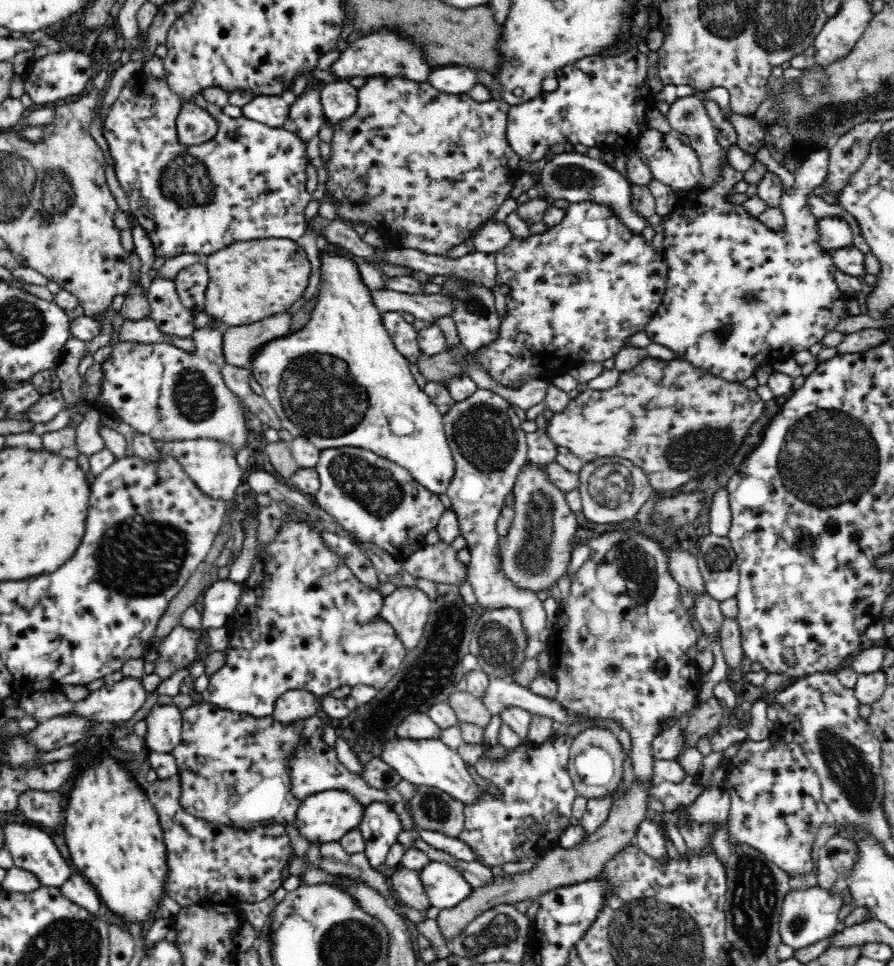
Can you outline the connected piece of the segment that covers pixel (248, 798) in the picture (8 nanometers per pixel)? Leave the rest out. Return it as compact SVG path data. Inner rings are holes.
M201 702L190 705L181 712L182 733L180 744L172 753L180 777L180 805L186 812L208 822L218 822L230 828L252 830L257 825L296 826L297 812L304 798L292 793L292 777L288 773L288 764L294 758L294 752L303 742L322 738L328 720L321 714L296 720L292 724L281 724L274 715L254 717L240 712L222 710L213 704ZM233 784L235 793L226 793L226 786Z

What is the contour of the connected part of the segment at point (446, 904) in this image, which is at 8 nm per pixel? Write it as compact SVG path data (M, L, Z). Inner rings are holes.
M431 860L419 875L429 903L436 908L452 908L472 894L473 886L464 875L445 862Z

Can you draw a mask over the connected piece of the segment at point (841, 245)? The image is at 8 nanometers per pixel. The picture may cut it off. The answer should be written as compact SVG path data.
M827 215L817 220L818 245L828 253L853 246L852 230L840 217Z

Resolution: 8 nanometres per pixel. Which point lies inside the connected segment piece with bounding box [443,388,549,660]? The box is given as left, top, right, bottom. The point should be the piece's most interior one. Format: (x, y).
(488, 443)

